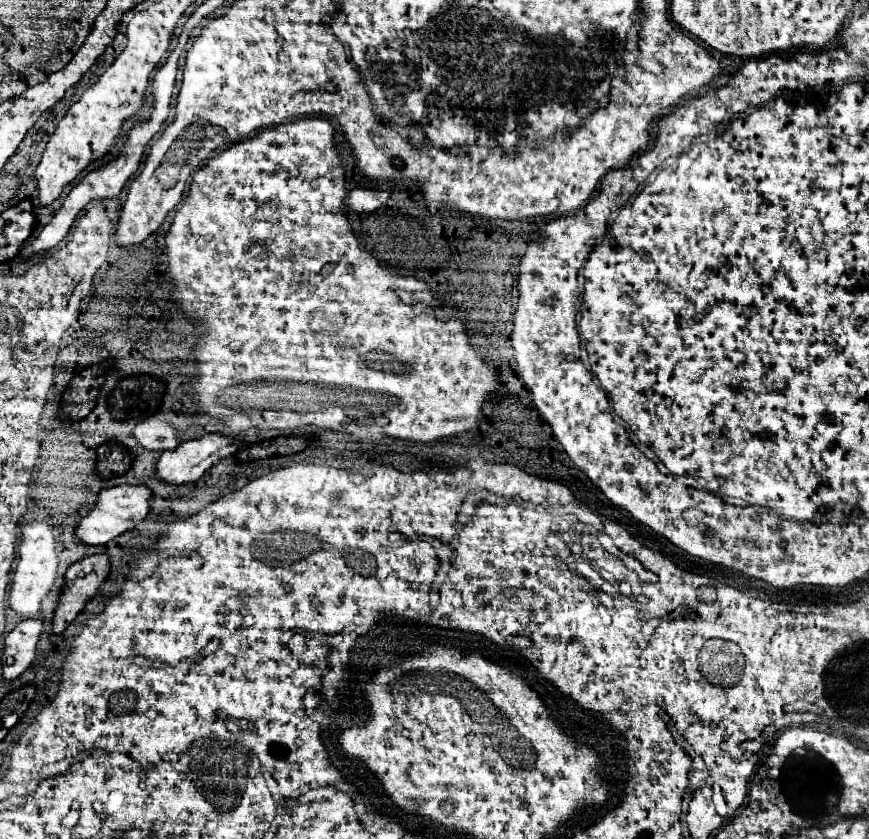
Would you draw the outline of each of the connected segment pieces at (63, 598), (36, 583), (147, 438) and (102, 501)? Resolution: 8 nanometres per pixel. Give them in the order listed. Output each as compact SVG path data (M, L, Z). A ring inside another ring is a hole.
M90 555L68 567L52 619L52 633L58 635L72 623L86 601L92 599L92 595L96 595L100 585L106 581L108 571L110 563L106 555Z
M51 519L38 523L38 521L26 521L22 525L22 537L20 537L20 545L18 545L18 565L14 571L14 579L12 579L12 587L10 587L10 599L8 605L10 609L24 617L30 619L34 615L38 615L38 607L40 601L48 595L54 579L56 579L56 569L58 569L58 555L56 555L56 537L62 533L62 526L54 526Z
M152 415L132 429L132 437L138 441L140 447L148 451L166 451L178 445L176 431L164 423L162 415Z
M118 485L118 487L102 489L100 495L96 497L94 509L90 509L88 515L76 523L76 529L74 529L76 539L84 545L106 545L110 539L122 535L124 531L130 531L136 523L146 519L150 499L152 499L152 493L148 487Z

